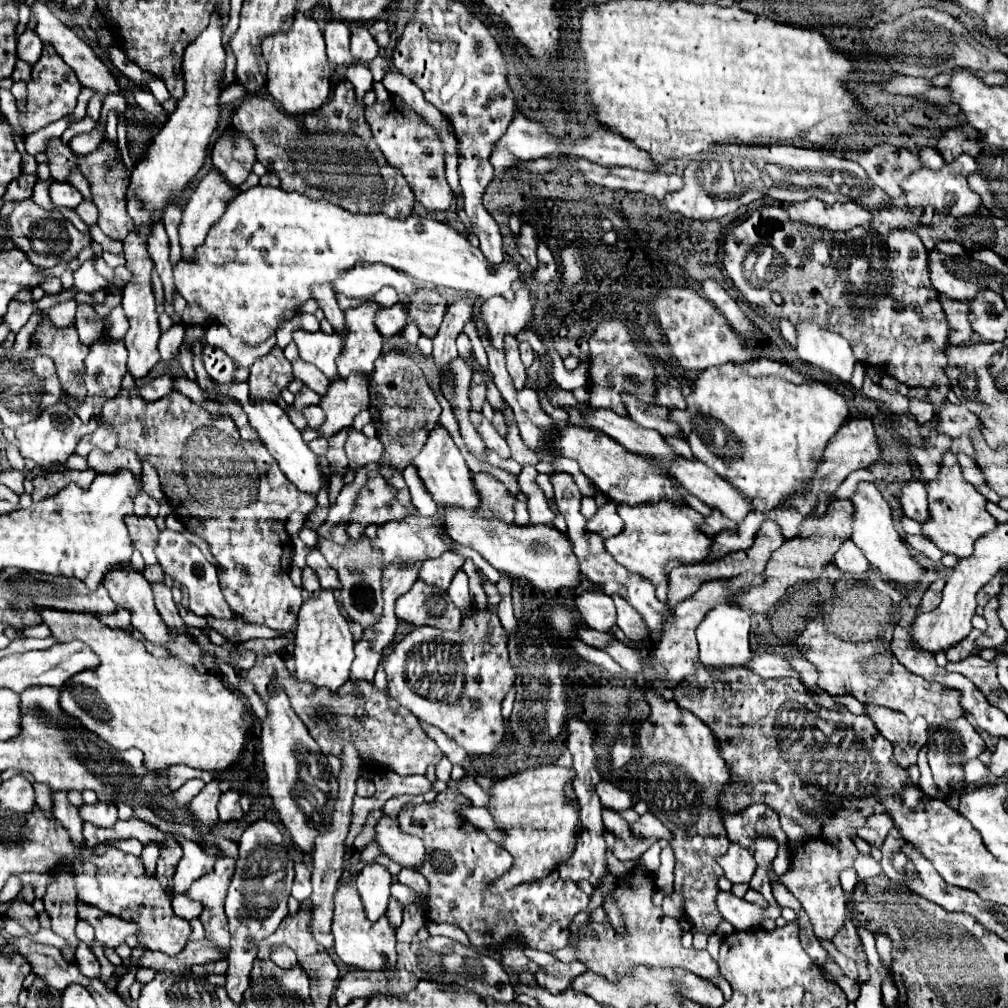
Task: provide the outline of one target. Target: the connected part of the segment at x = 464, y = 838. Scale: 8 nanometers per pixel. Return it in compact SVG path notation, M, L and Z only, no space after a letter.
M447 788L445 792L437 794L437 798L431 804L421 804L411 810L405 808L397 816L401 832L417 836L425 844L425 860L417 872L423 874L427 880L431 880L431 892L427 894L427 918L437 924L449 922L449 924L459 926L475 948L501 950L501 948L519 944L525 948L535 948L535 950L543 950L551 954L565 948L569 944L569 924L577 912L587 908L589 896L581 892L573 880L561 880L555 870L549 872L549 876L541 882L519 884L503 894L493 894L491 884L513 866L513 856L501 846L497 846L495 842L491 842L473 824L469 824L467 820L459 816L459 806L467 802L469 802L467 798Z

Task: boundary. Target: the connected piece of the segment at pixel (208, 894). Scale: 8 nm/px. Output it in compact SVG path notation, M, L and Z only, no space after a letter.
M219 860L213 872L197 878L193 886L187 890L189 898L199 900L203 904L203 912L199 920L205 926L205 938L225 950L229 948L231 934L223 912L223 900L225 900L233 870L235 870L235 864L231 860Z

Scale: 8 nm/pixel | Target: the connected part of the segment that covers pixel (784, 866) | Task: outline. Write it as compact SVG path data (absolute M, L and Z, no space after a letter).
M780 844L777 851L776 858L772 861L773 870L777 875L782 875L789 869L787 845Z

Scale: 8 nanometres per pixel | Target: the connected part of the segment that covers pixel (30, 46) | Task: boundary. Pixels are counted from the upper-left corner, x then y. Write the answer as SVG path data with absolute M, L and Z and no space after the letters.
M27 28L19 40L17 40L17 56L29 64L35 64L35 60L39 60L43 50L43 42L39 40L39 36L35 36L35 32L31 32L31 28Z

